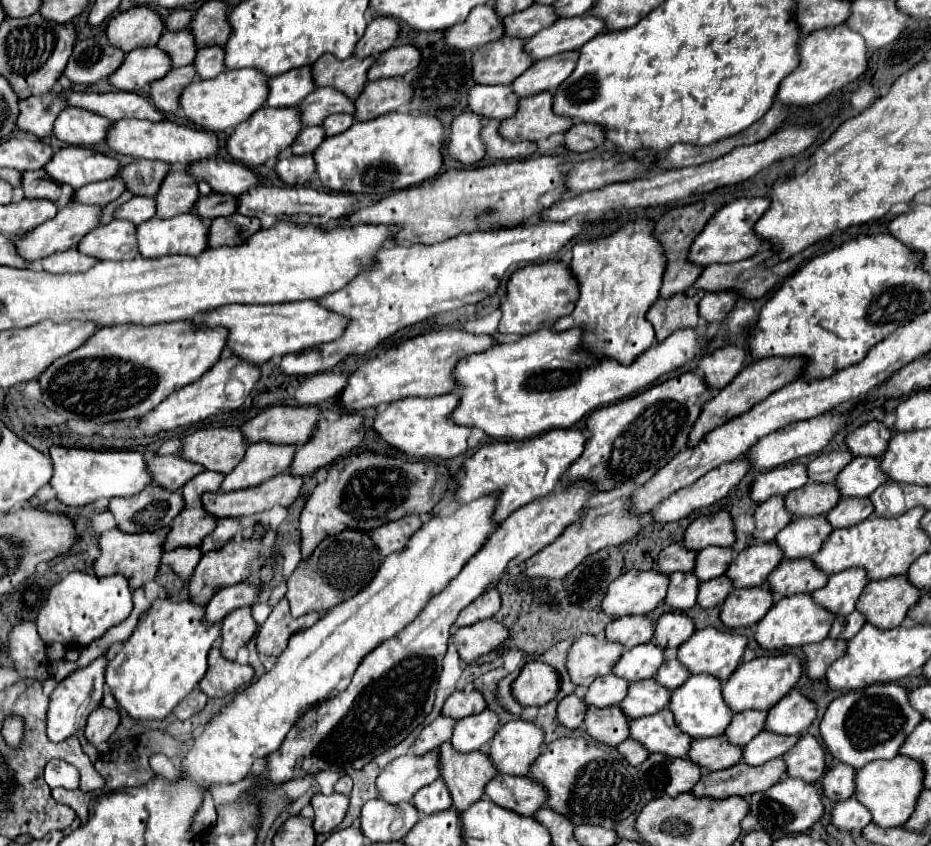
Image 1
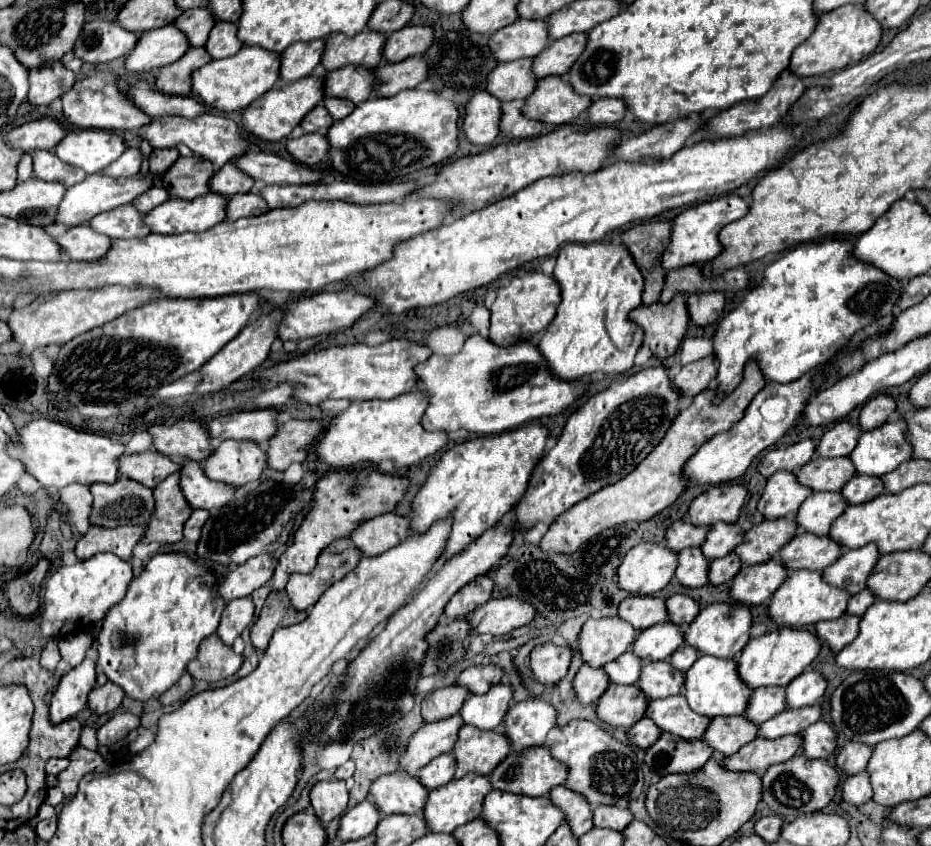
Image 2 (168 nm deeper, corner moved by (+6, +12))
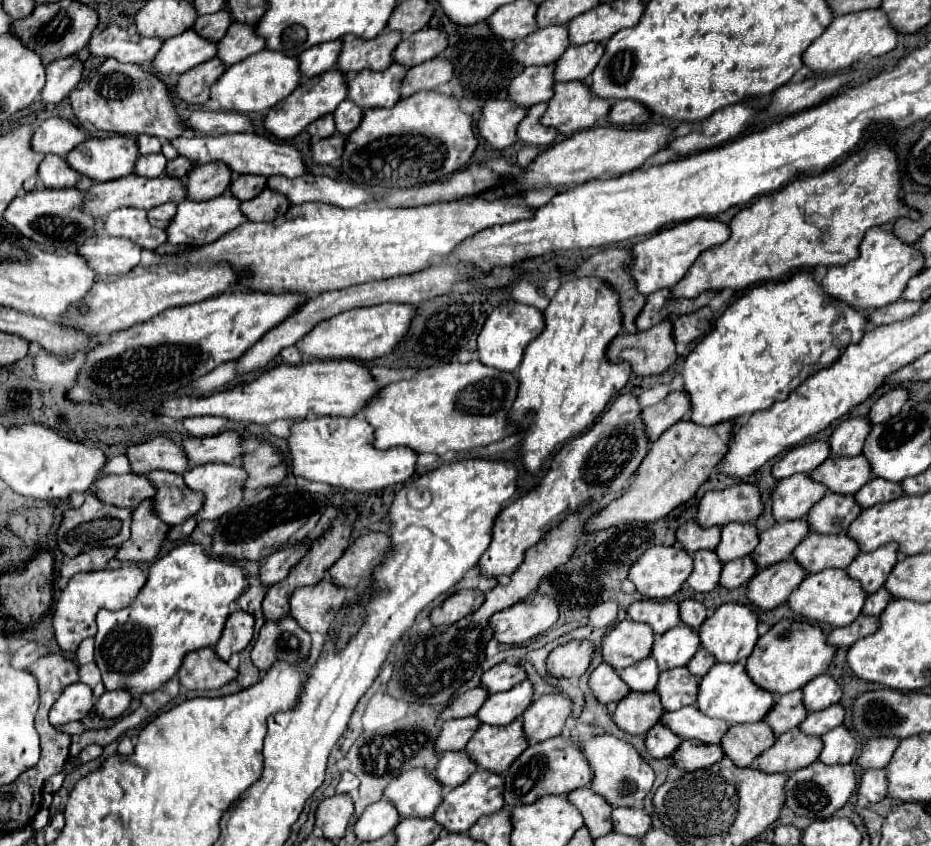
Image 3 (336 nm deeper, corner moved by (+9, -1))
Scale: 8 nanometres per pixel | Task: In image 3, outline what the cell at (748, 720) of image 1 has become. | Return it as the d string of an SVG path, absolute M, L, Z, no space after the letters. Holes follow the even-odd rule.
M794 690L790 694L776 698L772 712L766 716L766 722L770 724L774 734L784 734L784 732L796 728L808 716L802 696L804 696L802 690Z

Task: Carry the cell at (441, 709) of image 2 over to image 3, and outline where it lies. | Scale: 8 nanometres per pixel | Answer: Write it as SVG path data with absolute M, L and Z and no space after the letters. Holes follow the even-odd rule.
M476 686L464 694L460 694L450 706L444 708L440 714L440 720L450 720L450 718L464 718L464 716L474 716L482 704L488 698L488 688L486 686Z

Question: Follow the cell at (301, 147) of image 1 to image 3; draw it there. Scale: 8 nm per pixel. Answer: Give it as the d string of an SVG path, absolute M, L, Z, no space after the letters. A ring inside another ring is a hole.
M326 114L322 118L318 118L316 122L312 122L308 126L308 132L314 140L320 140L320 138L328 138L336 132L336 126L334 126L334 116L332 114Z

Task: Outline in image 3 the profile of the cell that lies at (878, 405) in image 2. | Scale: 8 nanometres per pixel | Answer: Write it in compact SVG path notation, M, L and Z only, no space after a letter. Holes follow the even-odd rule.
M898 386L898 388L892 388L888 390L886 394L882 394L876 404L872 406L870 410L870 420L872 424L878 424L878 422L886 422L888 418L892 418L894 414L900 412L902 404L908 400L908 390Z

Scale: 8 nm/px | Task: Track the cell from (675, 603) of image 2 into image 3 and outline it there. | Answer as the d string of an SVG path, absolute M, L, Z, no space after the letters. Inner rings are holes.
M684 600L684 602L680 602L680 616L686 626L698 630L702 626L702 622L706 620L706 606L696 600Z

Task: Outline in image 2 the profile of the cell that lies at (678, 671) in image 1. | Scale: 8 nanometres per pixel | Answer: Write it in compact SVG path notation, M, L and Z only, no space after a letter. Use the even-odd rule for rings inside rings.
M681 645L677 649L677 653L673 653L669 657L669 663L675 669L679 669L679 671L687 671L695 663L695 659L697 659L697 651L695 649L689 649L689 645Z

